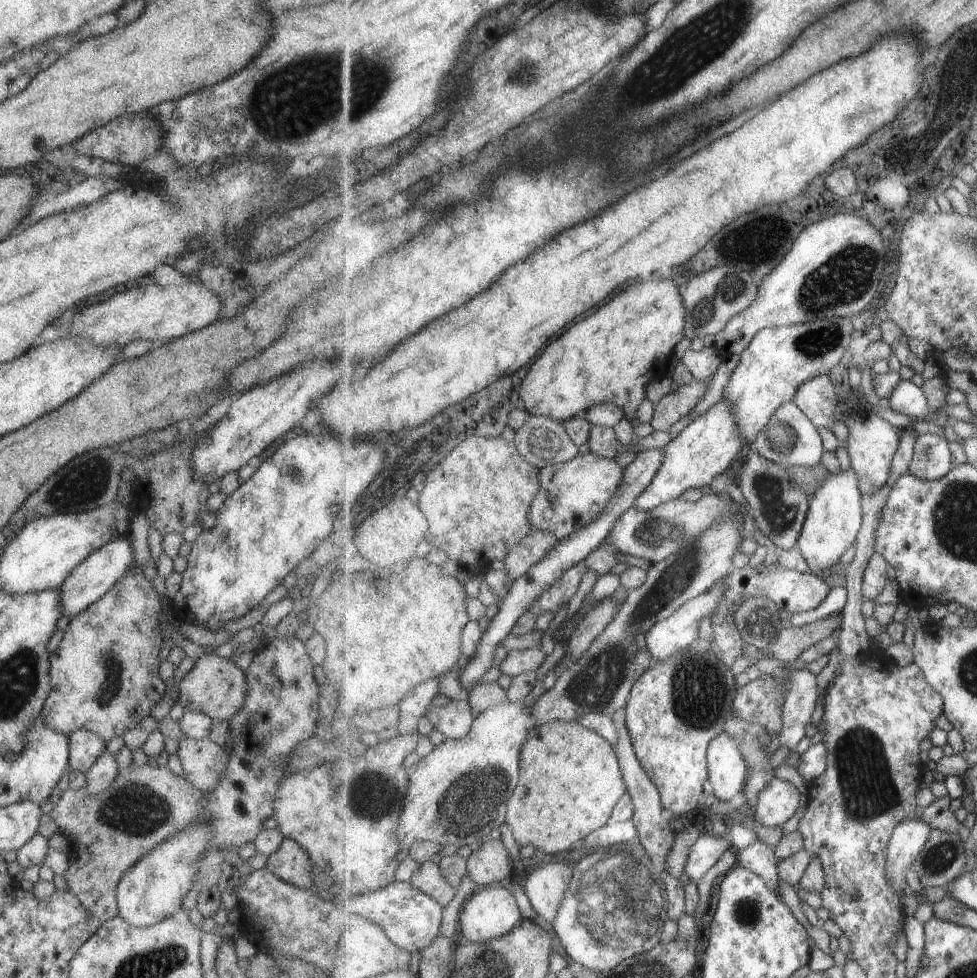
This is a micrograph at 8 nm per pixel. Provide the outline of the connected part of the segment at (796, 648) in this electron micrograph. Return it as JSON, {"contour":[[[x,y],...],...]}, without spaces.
{"contour":[[[843,612],[828,615],[821,620],[805,624],[800,628],[787,626],[781,630],[775,642],[762,650],[765,654],[773,656],[773,659],[780,662],[792,662],[799,658],[803,650],[807,650],[813,644],[817,644],[823,638],[827,638],[842,628]]]}

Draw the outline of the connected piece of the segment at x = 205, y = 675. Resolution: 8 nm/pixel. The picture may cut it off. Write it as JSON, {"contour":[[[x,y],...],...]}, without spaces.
{"contour":[[[203,653],[194,661],[193,667],[184,674],[179,684],[177,701],[184,711],[196,711],[209,716],[213,721],[229,721],[245,702],[247,682],[245,674],[231,659],[219,658],[212,653]]]}

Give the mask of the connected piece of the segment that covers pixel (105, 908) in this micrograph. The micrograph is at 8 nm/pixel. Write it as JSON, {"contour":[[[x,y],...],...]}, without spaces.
{"contour":[[[133,764],[119,768],[112,784],[97,796],[89,796],[84,788],[62,792],[48,816],[77,840],[77,846],[68,852],[69,868],[63,878],[82,908],[101,925],[118,916],[116,888],[121,874],[149,850],[157,848],[157,844],[189,826],[199,812],[203,818],[203,796],[203,791],[169,772],[169,768]]]}

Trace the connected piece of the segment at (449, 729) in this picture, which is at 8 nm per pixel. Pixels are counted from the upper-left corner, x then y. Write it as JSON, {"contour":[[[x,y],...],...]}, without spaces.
{"contour":[[[468,700],[450,701],[443,706],[431,707],[426,717],[434,729],[451,740],[466,738],[476,720]]]}

